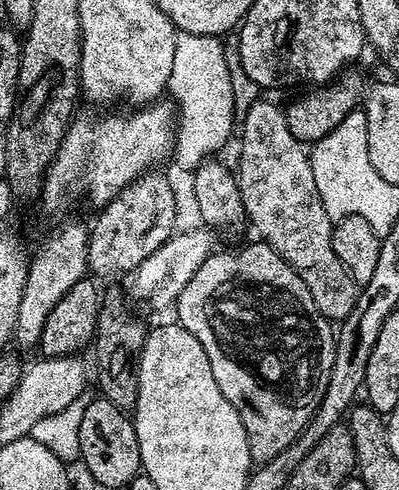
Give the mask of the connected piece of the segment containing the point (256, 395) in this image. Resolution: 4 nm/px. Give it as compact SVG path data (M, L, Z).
M256 243L249 244L246 248L237 248L234 252L217 250L213 255L207 257L199 266L199 270L195 270L195 274L191 274L191 282L187 282L187 286L183 286L183 294L179 294L179 298L175 302L175 309L177 308L175 320L182 328L195 334L195 338L199 338L199 346L203 346L203 350L207 354L207 362L211 362L211 374L215 374L215 382L219 382L219 390L223 390L227 402L231 402L235 406L235 410L247 430L250 457L254 461L264 462L269 459L271 450L278 447L277 440L288 442L295 439L308 426L310 418L315 414L315 410L327 390L331 362L335 358L335 328L315 306L315 302L311 298L311 290L307 290L303 278L299 278L296 270L270 244Z

